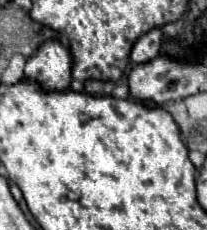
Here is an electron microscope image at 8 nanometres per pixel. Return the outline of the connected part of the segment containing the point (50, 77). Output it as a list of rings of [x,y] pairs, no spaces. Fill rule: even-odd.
[[[47,39],[25,65],[25,79],[39,81],[43,89],[67,91],[71,87],[71,47],[61,39]]]

